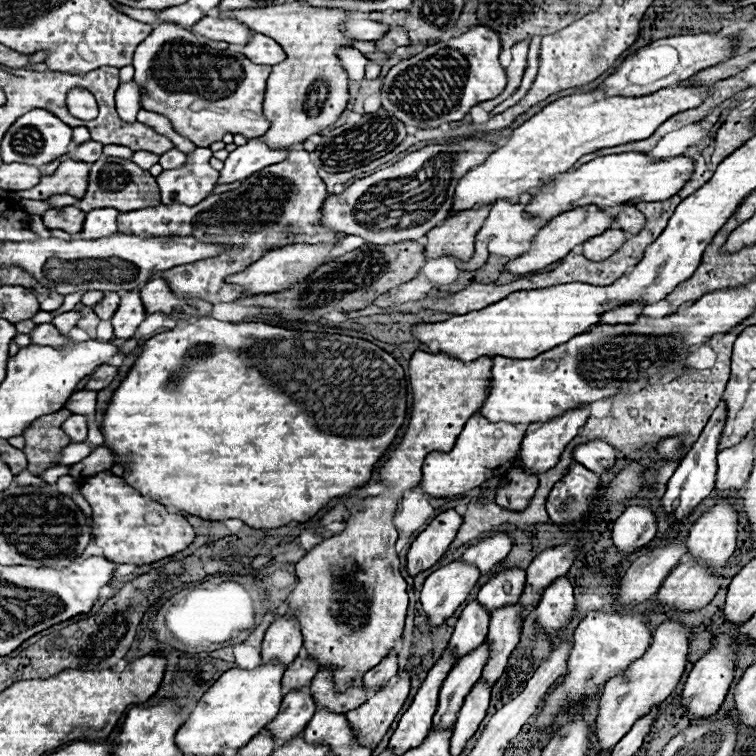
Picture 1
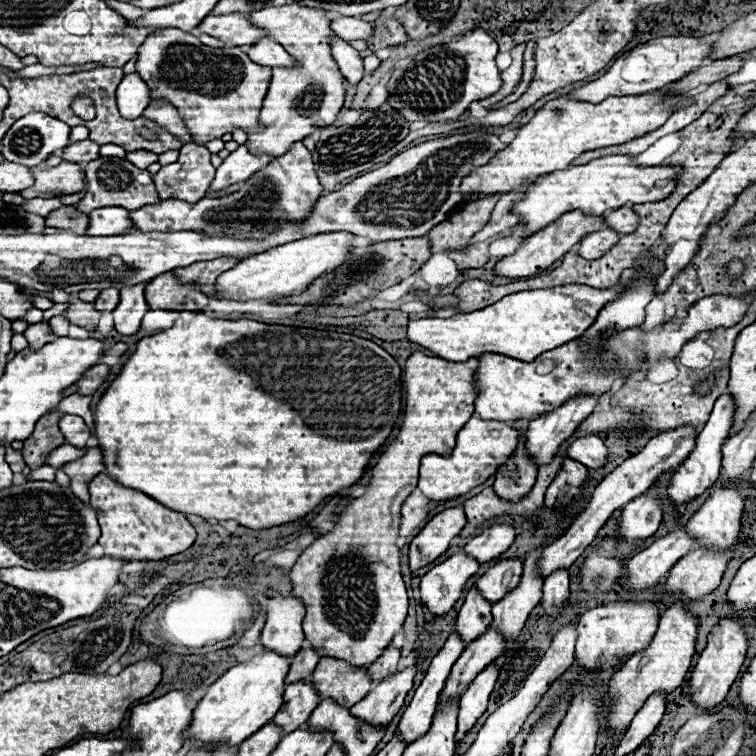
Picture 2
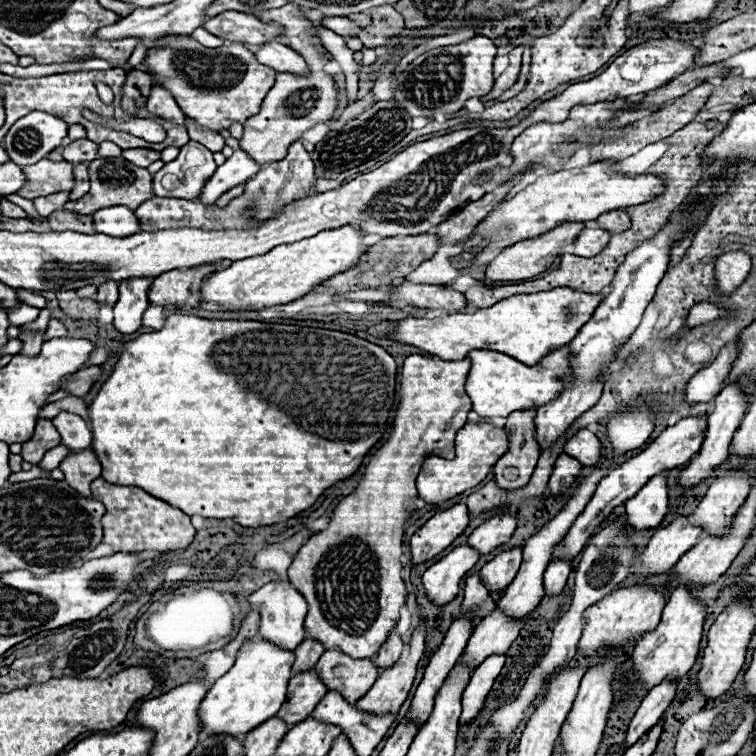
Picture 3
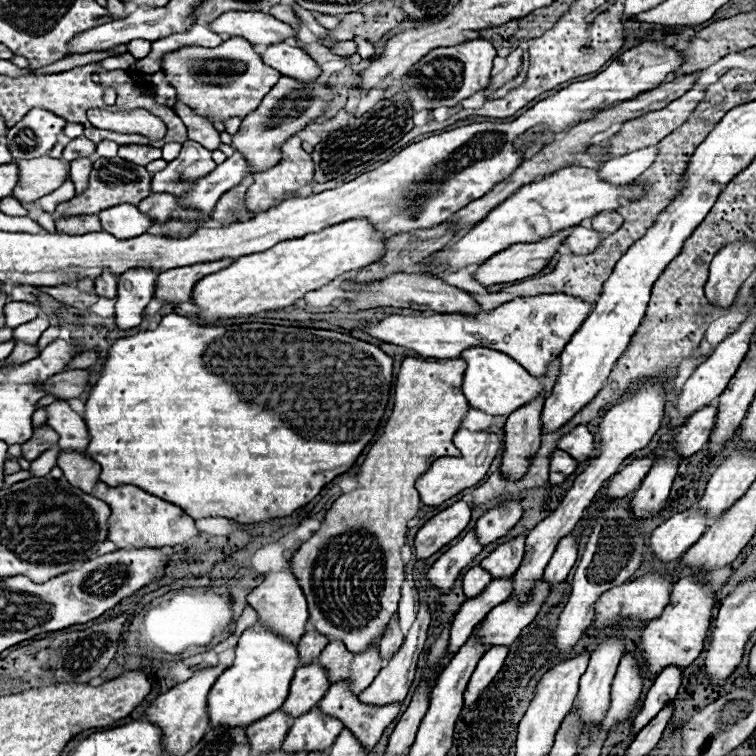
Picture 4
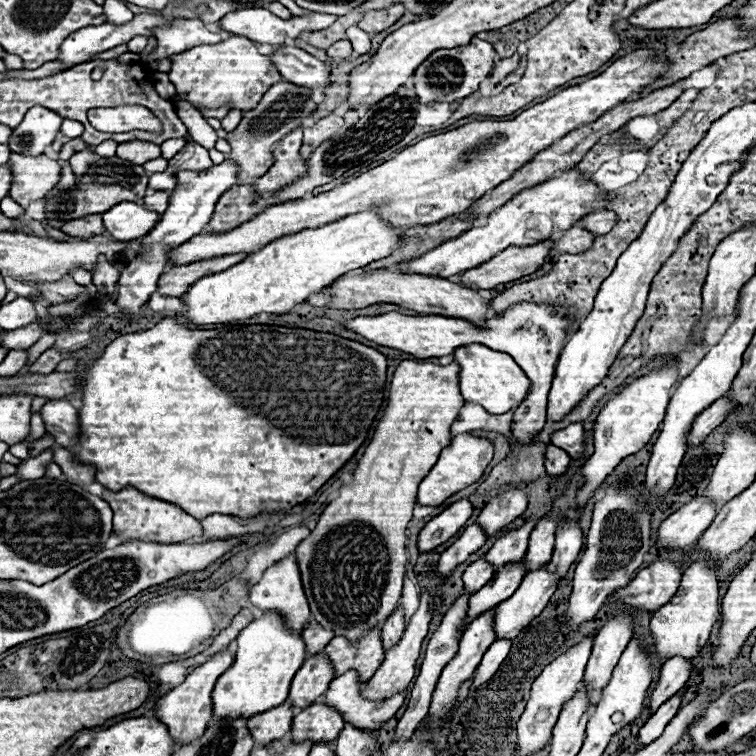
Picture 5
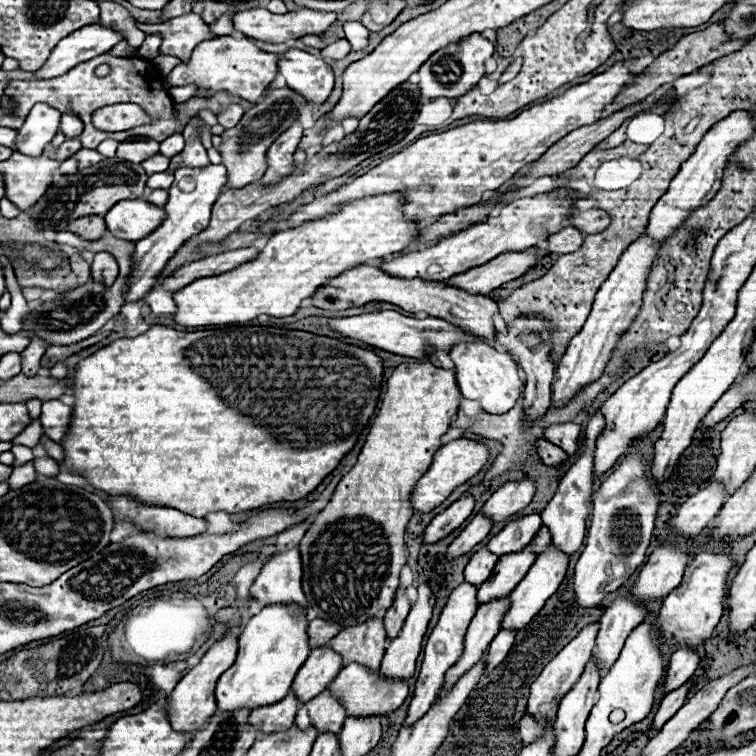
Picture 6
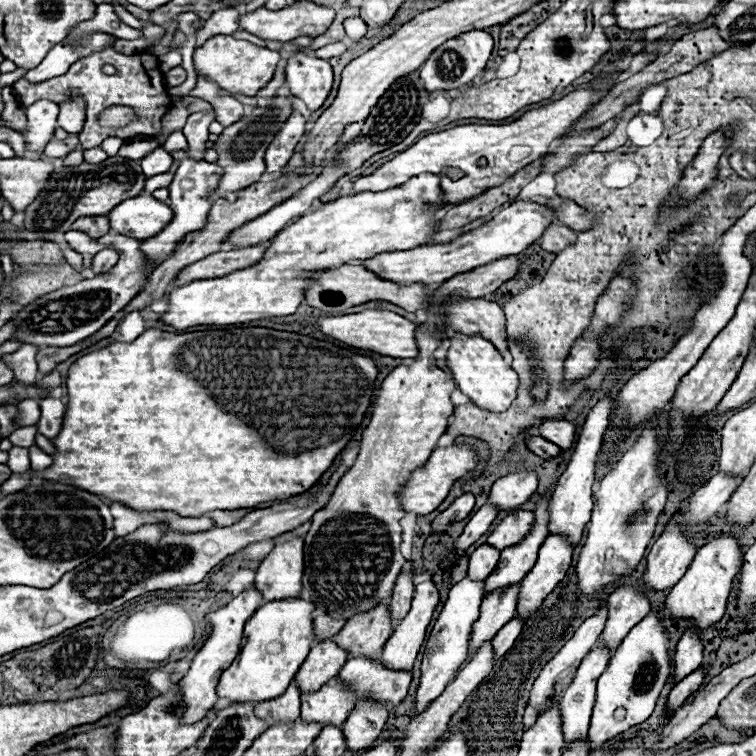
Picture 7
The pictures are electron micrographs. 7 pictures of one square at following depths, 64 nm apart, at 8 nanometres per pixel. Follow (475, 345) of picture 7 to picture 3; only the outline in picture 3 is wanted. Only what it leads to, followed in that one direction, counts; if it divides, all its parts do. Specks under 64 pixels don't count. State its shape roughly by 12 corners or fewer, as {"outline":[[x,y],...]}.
{"outline":[[568,346],[528,368],[474,350],[466,394],[480,416],[510,416],[556,398]]}

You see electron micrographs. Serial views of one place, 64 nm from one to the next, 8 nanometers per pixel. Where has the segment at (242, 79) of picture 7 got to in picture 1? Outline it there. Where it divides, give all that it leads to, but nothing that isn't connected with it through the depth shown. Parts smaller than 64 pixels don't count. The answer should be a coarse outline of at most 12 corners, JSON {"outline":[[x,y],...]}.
{"outline":[[158,24],[142,108],[196,146],[262,136],[270,66]]}

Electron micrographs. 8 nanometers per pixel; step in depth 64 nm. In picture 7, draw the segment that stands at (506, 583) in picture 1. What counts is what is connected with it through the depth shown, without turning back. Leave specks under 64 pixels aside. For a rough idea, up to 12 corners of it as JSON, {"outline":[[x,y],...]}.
{"outline":[[512,510],[486,538],[494,548],[516,544],[532,528],[532,512]]}

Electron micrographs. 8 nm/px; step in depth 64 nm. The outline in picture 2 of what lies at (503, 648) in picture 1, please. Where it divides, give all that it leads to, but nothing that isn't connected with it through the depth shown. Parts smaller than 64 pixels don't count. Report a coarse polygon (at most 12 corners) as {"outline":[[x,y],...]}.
{"outline":[[546,544],[524,558],[518,586],[492,606],[508,648],[542,600],[540,562]]}

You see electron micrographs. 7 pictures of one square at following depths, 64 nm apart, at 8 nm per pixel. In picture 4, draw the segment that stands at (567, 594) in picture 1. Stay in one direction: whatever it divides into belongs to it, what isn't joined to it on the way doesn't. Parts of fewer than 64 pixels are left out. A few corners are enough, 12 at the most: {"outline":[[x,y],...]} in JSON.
{"outline":[[576,534],[558,542],[544,570],[552,586],[566,580],[578,558]]}

